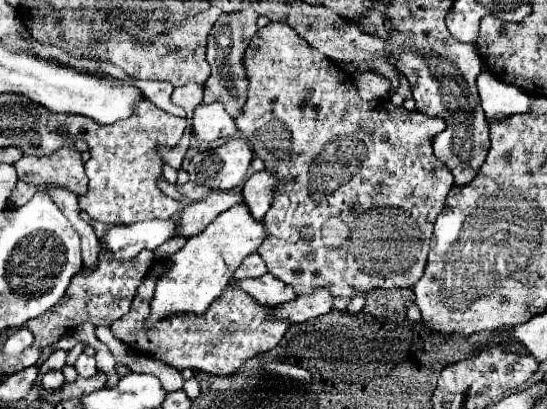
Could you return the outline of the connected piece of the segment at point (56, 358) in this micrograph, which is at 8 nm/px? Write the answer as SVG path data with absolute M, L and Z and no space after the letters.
M56 350L51 354L51 356L44 362L44 364L40 367L39 375L34 383L35 387L40 387L43 375L51 369L62 370L65 365L65 361L67 358L69 351L65 350Z

